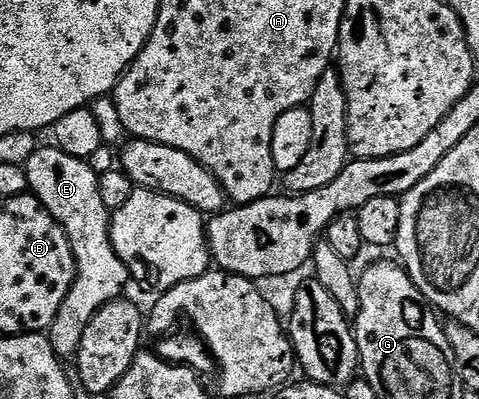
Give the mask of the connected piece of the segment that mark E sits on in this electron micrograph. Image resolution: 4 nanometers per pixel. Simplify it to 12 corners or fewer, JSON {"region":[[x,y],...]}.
{"region":[[40,146],[31,195],[64,227],[76,277],[46,333],[72,358],[130,284],[87,160]]}

